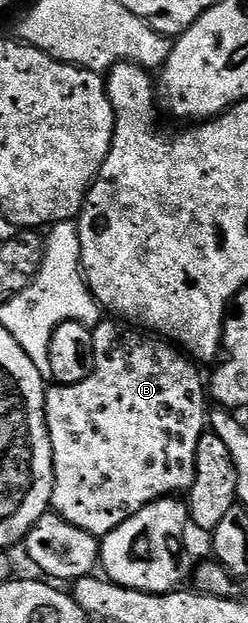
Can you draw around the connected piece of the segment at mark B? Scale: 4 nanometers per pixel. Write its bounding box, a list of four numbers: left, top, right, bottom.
[44,319,210,539]

